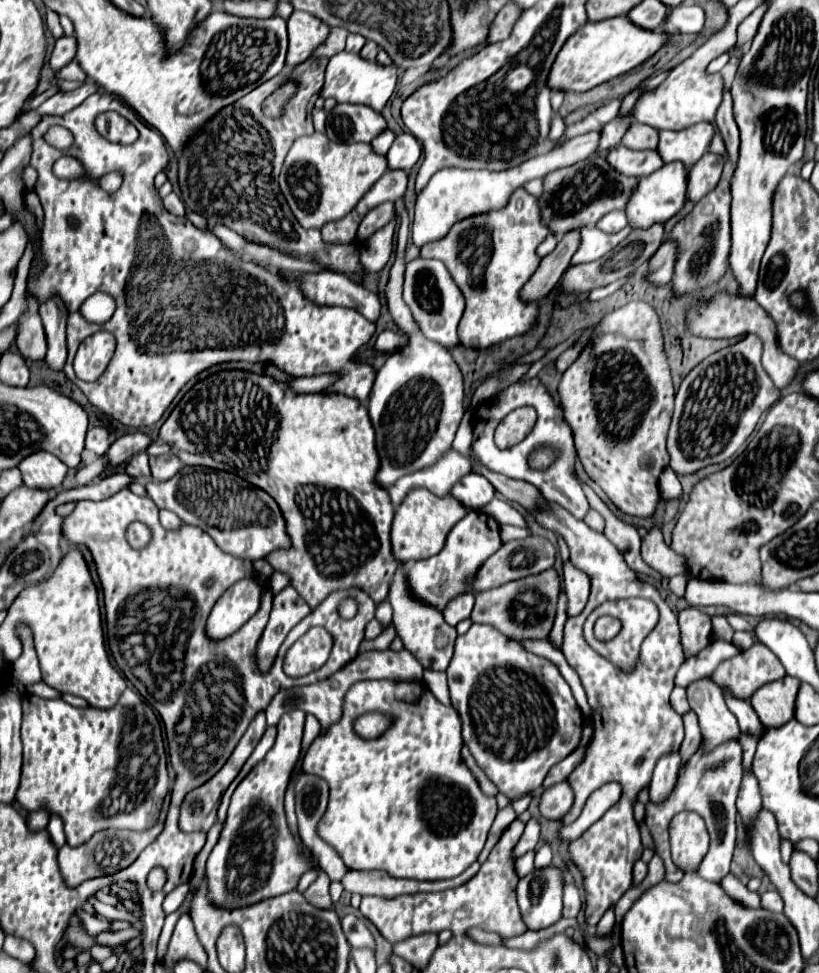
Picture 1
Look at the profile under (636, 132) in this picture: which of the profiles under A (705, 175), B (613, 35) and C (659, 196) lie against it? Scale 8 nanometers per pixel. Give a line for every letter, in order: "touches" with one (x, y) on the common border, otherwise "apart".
A: apart
B: apart
C: apart

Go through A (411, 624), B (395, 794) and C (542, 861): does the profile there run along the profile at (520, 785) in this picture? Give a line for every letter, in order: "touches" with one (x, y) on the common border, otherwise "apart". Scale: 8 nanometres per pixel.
A: touches (453, 654)
B: touches (460, 723)
C: apart

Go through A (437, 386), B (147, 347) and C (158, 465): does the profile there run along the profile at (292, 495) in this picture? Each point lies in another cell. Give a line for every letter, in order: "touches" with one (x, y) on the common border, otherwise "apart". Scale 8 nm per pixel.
A: touches (375, 448)
B: touches (345, 396)
C: touches (177, 456)

